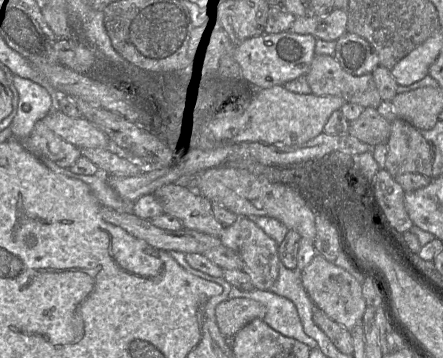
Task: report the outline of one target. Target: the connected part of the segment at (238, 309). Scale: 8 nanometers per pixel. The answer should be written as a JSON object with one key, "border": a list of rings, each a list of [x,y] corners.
{"border":[[[230,298],[216,307],[216,323],[225,337],[234,336],[254,319],[263,319],[267,313],[264,304],[249,298]]]}

